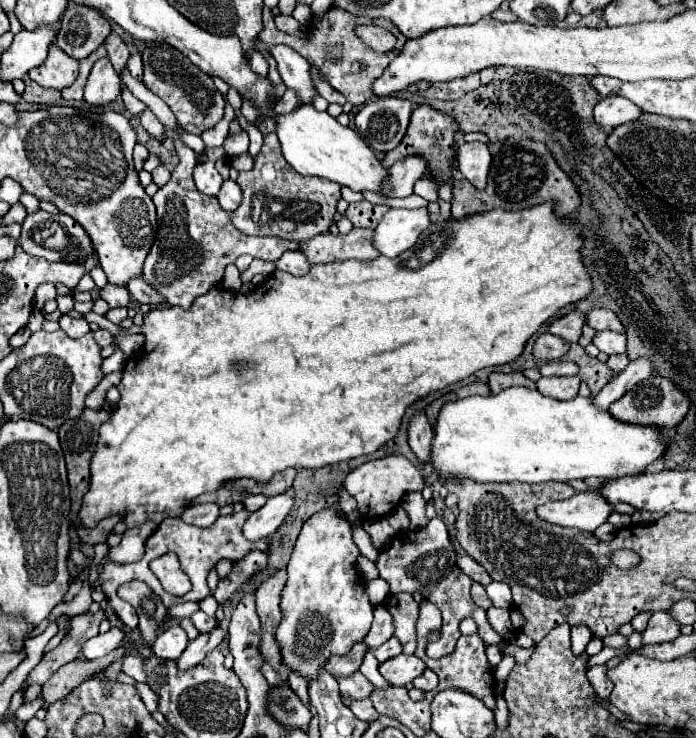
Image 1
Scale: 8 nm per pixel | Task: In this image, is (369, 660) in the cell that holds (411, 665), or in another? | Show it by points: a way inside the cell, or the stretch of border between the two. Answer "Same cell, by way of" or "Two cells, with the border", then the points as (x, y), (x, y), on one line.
Two cells, with the border (380, 663), (378, 665), (379, 672), (381, 673), (381, 676), (385, 677), (385, 680), (390, 684), (390, 687)

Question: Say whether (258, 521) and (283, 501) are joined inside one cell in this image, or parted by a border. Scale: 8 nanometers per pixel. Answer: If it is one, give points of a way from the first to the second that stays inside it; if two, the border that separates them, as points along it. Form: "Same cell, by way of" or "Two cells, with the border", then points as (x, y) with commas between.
Same cell, by way of (271, 512)

